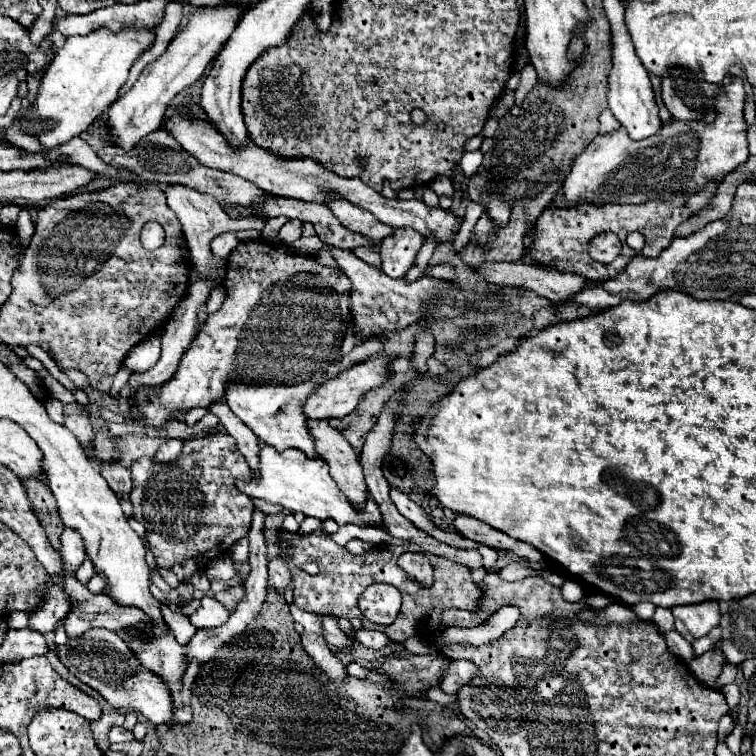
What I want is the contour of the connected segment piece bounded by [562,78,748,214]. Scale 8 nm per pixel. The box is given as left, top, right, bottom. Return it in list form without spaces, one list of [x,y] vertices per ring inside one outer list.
[[[736,78],[730,86],[724,86],[718,96],[716,96],[716,120],[714,124],[704,124],[704,122],[664,122],[660,134],[634,142],[628,138],[628,132],[624,128],[618,128],[612,134],[596,136],[588,148],[576,158],[574,168],[570,176],[564,182],[564,200],[568,202],[566,206],[576,206],[580,202],[604,206],[604,204],[646,204],[648,200],[656,198],[672,198],[690,192],[686,198],[686,206],[692,214],[698,214],[706,210],[718,190],[718,184],[730,174],[736,166],[744,164],[748,160],[748,142],[746,142],[746,122],[744,122],[744,84],[742,78]]]

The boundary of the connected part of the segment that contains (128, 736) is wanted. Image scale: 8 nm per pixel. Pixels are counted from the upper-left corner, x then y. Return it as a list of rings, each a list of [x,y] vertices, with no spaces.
[[[114,726],[108,732],[108,740],[110,742],[130,742],[130,740],[134,740],[134,736],[132,736],[132,732],[124,730],[122,726]]]

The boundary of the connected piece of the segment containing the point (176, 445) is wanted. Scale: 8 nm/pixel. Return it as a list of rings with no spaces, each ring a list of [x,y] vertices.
[[[166,440],[166,442],[158,448],[154,460],[156,460],[156,462],[172,462],[172,460],[176,460],[180,454],[182,454],[182,440]]]

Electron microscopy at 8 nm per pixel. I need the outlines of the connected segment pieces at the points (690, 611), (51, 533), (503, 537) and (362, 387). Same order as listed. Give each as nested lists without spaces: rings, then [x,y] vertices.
[[[714,600],[696,606],[674,606],[672,614],[676,618],[676,630],[688,642],[706,636],[720,622],[720,606]]]
[[[28,478],[22,484],[24,484],[26,494],[28,494],[30,502],[32,502],[32,510],[36,514],[36,518],[40,520],[50,544],[56,548],[60,544],[62,520],[60,520],[56,498],[54,498],[52,490],[48,488],[46,482],[42,482],[38,478]]]
[[[456,516],[452,520],[452,526],[464,534],[466,538],[478,542],[478,544],[486,544],[490,548],[496,548],[496,550],[504,550],[504,552],[512,552],[528,562],[532,562],[532,568],[534,570],[540,570],[544,568],[544,554],[538,552],[534,546],[528,546],[526,542],[520,542],[520,540],[514,540],[510,538],[508,534],[502,534],[500,530],[494,530],[492,526],[472,518],[472,516]]]
[[[370,358],[366,362],[354,364],[352,368],[340,372],[336,378],[330,378],[326,382],[322,382],[320,386],[316,386],[316,390],[302,402],[302,410],[304,416],[310,420],[322,420],[322,418],[342,418],[346,414],[350,414],[358,400],[372,388],[380,386],[382,382],[388,380],[388,362],[390,358]]]

